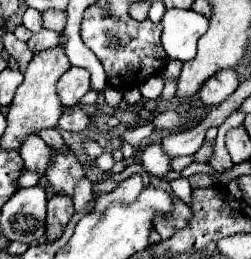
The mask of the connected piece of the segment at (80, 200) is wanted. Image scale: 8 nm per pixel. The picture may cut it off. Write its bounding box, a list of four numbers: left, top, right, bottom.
[74,178,92,212]

